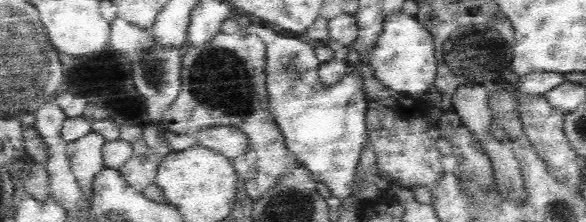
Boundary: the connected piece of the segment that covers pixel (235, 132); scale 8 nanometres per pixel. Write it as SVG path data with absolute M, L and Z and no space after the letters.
M234 126L206 127L193 134L198 137L199 145L216 151L232 160L248 151L250 140L244 131Z

